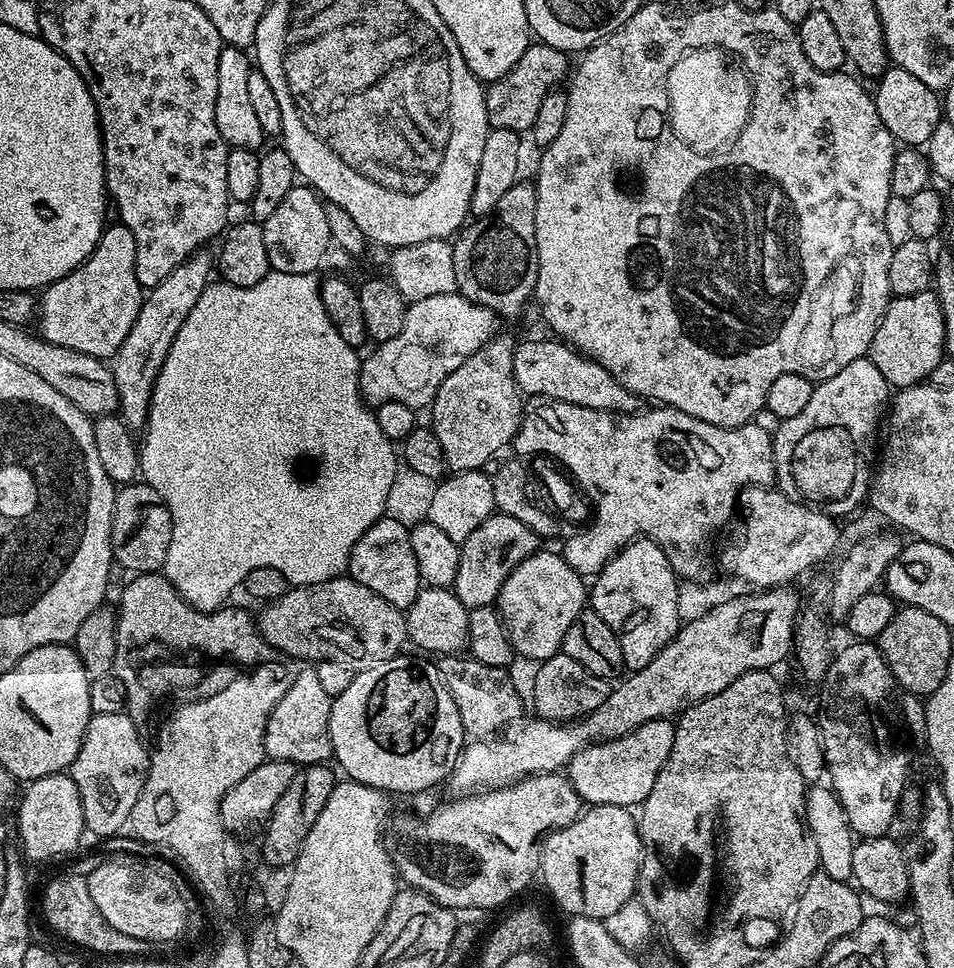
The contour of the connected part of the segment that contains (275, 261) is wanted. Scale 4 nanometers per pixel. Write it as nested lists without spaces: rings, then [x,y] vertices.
[[[294,186],[282,203],[274,209],[274,214],[262,222],[266,238],[266,258],[270,258],[270,269],[282,274],[316,274],[319,273],[320,263],[328,256],[328,247],[333,247],[329,223],[326,222],[325,201],[310,186]]]

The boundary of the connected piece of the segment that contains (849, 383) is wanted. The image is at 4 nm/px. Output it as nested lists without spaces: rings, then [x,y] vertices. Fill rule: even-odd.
[[[870,359],[855,360],[850,366],[842,366],[838,374],[819,381],[810,394],[810,406],[795,418],[781,420],[775,435],[774,462],[779,491],[792,500],[807,502],[819,508],[827,516],[841,518],[865,503],[874,471],[874,452],[872,456],[872,435],[876,432],[876,419],[885,415],[890,404],[890,386],[886,378]]]

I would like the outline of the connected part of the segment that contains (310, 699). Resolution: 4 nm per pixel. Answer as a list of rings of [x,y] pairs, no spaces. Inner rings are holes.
[[[304,666],[292,677],[292,685],[266,722],[264,730],[264,755],[269,760],[288,760],[297,766],[323,764],[333,759],[330,742],[330,710],[333,697],[326,694],[325,688],[318,683],[315,667]]]

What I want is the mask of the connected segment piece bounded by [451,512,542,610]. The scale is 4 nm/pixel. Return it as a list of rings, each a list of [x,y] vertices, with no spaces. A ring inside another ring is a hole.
[[[496,512],[470,538],[466,538],[460,545],[460,557],[458,558],[458,574],[454,578],[451,591],[462,602],[462,606],[468,609],[486,608],[497,603],[500,590],[506,578],[530,554],[534,554],[541,547],[541,537],[530,530],[530,526],[522,526],[518,518],[510,518],[505,512]]]

